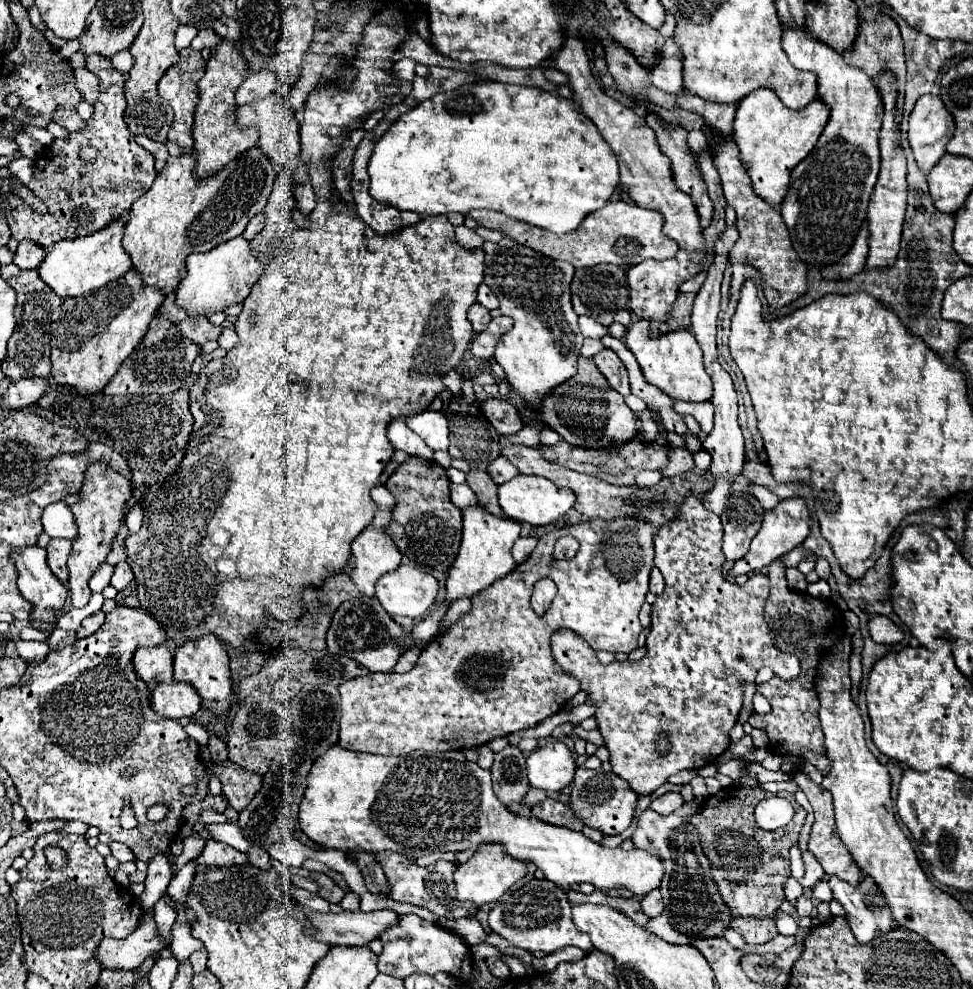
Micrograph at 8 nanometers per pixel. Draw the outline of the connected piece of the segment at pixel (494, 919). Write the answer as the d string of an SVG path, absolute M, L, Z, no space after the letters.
M532 879L518 891L508 891L506 895L502 895L496 901L488 919L490 919L488 923L494 933L502 935L516 947L522 947L530 953L534 953L534 951L552 953L552 951L564 949L568 945L582 947L586 953L594 951L590 937L586 937L586 933L574 929L566 893L548 879Z

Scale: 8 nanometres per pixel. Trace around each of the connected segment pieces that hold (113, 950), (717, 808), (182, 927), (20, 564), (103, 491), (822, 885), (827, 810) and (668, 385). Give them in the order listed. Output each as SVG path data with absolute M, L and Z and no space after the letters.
M146 913L140 927L126 939L104 937L94 951L94 957L102 965L102 969L132 971L132 969L138 969L152 951L158 953L164 947L166 947L166 941L158 937L154 919L152 915Z
M734 785L734 789L726 787L726 789L718 791L716 795L710 795L704 801L700 813L690 817L690 823L696 827L702 849L712 865L712 875L718 885L718 891L720 891L722 899L726 901L726 905L730 907L732 917L774 917L776 915L776 911L780 909L780 905L786 899L784 881L790 877L788 849L798 841L798 835L800 835L804 819L806 819L806 811L798 805L792 821L786 827L776 829L776 831L766 831L766 829L758 827L756 819L754 819L754 807L762 799L762 795L764 795L764 791L760 787L742 787L742 785Z
M170 897L170 901L172 901L170 905L176 907L176 913L178 913L178 917L176 917L176 925L174 925L174 929L172 929L172 937L174 937L174 941L172 941L170 949L172 949L172 953L176 955L178 961L188 961L188 957L190 957L194 951L198 951L198 949L202 947L202 943L190 935L188 913L184 911L184 907L182 907L180 903L176 903L172 897Z
M38 545L12 549L12 551L10 551L10 559L14 561L16 571L18 571L18 589L20 589L22 597L34 605L34 611L32 611L34 623L32 623L32 627L52 631L52 629L54 629L54 621L56 621L54 611L64 607L64 601L66 601L66 595L68 595L68 593L66 593L66 587L60 583L60 579L58 579L58 577L50 571L50 567L48 567L46 549L42 549L42 547L38 547Z
M94 461L86 469L84 483L78 491L80 499L78 499L78 503L74 503L70 507L74 513L76 527L78 527L78 535L74 539L74 547L68 557L68 571L70 571L68 585L72 591L70 601L74 607L84 607L88 603L88 599L90 599L88 581L100 569L100 565L106 561L108 553L114 547L116 535L118 535L120 527L124 525L126 503L132 497L132 491L134 491L134 481L130 477L118 473L104 461Z
M822 879L822 881L812 889L812 895L814 895L818 901L830 903L830 901L832 901L832 891L830 891L830 887L828 887L828 881Z
M788 773L788 775L782 775L782 781L790 781L790 783L798 785L798 787L806 793L806 797L808 797L812 809L814 809L816 821L814 821L814 825L812 825L808 849L810 849L810 851L814 853L814 857L820 861L820 865L824 867L824 871L826 871L828 875L838 875L838 877L842 877L844 881L850 881L852 885L858 885L858 881L862 879L862 871L860 871L860 867L854 863L850 851L848 851L846 845L840 841L840 837L838 837L836 829L834 829L834 809L832 809L830 793L826 793L826 789L824 789L822 785L816 785L816 783L814 783L808 775L804 775L804 773Z
M640 319L640 321L636 321L628 327L626 347L634 353L634 357L640 363L642 373L644 373L648 383L660 387L664 393L668 393L674 399L710 401L710 397L712 397L712 379L706 373L702 349L700 349L700 345L694 339L690 329L670 331L670 333L658 335L658 339L652 339L650 321Z

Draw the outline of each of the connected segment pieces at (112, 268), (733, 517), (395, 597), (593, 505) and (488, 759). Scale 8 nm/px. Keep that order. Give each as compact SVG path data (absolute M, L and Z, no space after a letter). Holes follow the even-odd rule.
M118 217L110 225L106 225L104 229L92 235L78 237L78 239L66 239L66 241L58 241L56 245L52 245L42 265L38 267L42 281L46 281L46 285L50 285L60 297L76 297L92 289L100 289L108 281L116 281L120 275L132 269L132 259L122 247L124 225L126 221Z
M730 493L724 513L720 515L724 525L722 551L726 559L738 561L748 551L752 537L758 533L764 517L764 507L750 493ZM754 509L758 509L754 513Z
M412 565L382 575L376 581L376 597L390 615L422 619L438 595L438 579Z
M508 445L508 447L502 447L502 455L508 461L512 461L520 469L520 473L524 473L524 475L540 475L540 477L546 477L546 479L554 481L560 487L570 487L576 493L574 508L578 513L582 513L586 517L600 517L600 519L606 519L606 521L610 521L614 517L630 515L630 517L648 519L656 527L660 527L662 523L666 523L666 521L676 517L678 505L684 501L686 495L702 497L706 491L710 491L714 487L714 477L708 471L700 471L700 469L694 469L690 473L682 473L682 475L676 475L676 477L666 477L656 487L638 487L638 485L616 487L616 485L600 481L600 479L596 479L592 475L576 473L572 469L566 469L566 467L558 465L558 463L552 463L552 461L544 459L542 451L538 447Z
M482 745L478 747L478 765L482 765L482 769L490 769L492 767L492 759L494 759L494 751L488 747L488 745Z

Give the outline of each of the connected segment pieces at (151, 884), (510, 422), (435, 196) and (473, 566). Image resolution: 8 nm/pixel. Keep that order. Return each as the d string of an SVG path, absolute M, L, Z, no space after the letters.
M156 853L148 861L148 877L146 877L146 889L140 897L144 909L150 909L166 891L168 883L172 879L172 869L170 869L170 855L168 853Z
M488 399L480 405L480 409L488 417L488 421L498 429L500 435L514 435L524 429L520 411L504 399Z
M476 81L476 83L466 83L458 89L452 91L444 91L438 93L426 101L422 101L420 105L416 105L414 109L410 109L408 113L400 115L390 129L378 139L376 149L372 151L370 163L368 163L368 175L370 175L370 195L376 197L376 201L380 201L382 205L392 205L400 211L414 211L422 217L428 215L448 215L452 211L458 211L462 215L470 213L472 209L494 209L494 211L502 211L508 217L526 221L530 225L548 229L552 233L572 233L578 229L578 225L596 209L604 207L612 193L618 189L620 185L620 171L618 171L618 161L610 149L610 145L606 145L606 141L602 139L600 131L596 129L596 125L578 109L578 105L572 99L564 99L558 93L550 93L538 87L526 87L526 85L508 85L508 83L498 83L498 81Z
M480 503L462 509L462 521L464 521L464 533L462 533L460 551L446 581L448 601L456 601L460 597L472 597L472 593L490 587L494 581L506 577L516 567L510 549L514 541L520 537L522 525L518 521L496 517L490 511L486 511Z

